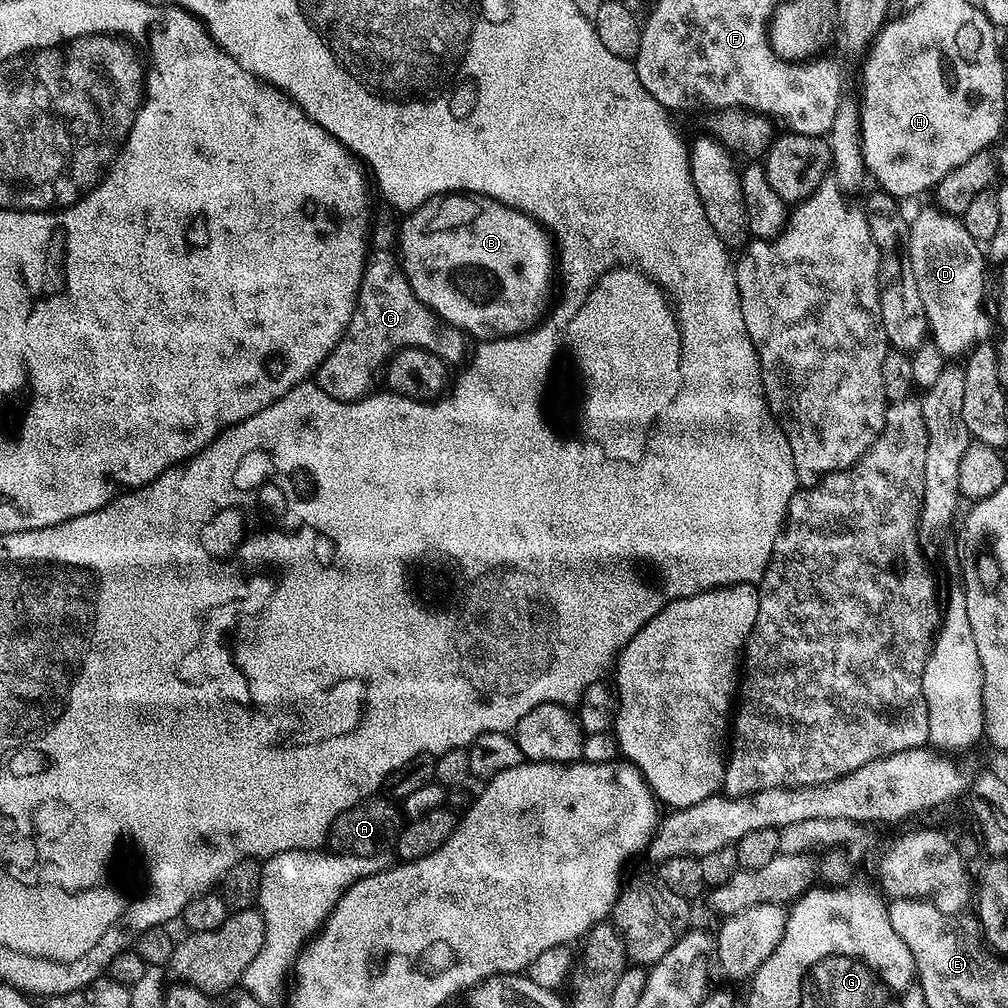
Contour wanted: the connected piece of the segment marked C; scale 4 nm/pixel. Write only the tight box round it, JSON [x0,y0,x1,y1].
[314,251,469,400]

